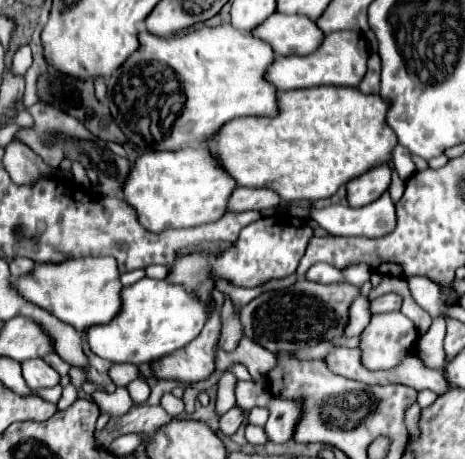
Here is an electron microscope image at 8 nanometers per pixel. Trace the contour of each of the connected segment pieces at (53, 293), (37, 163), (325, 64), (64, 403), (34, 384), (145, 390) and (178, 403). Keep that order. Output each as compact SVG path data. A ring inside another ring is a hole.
M88 256L84 260L68 260L68 264L56 264L56 266L38 264L32 274L22 276L12 284L20 290L20 294L26 300L38 304L56 318L64 320L66 324L72 324L78 332L90 326L108 324L122 310L120 272L116 260L112 260L110 256L100 256L100 258Z
M12 140L4 150L4 168L16 184L32 184L32 180L38 180L40 176L52 176L54 172L22 140Z
M344 30L332 32L324 38L324 44L308 56L278 56L274 66L268 68L268 80L278 90L296 90L312 86L358 86L366 74L368 50L360 32Z
M66 386L64 388L64 396L58 402L58 410L66 410L68 406L72 406L78 400L78 388L76 386Z
M34 358L28 362L22 362L22 374L24 380L28 384L28 388L32 390L40 390L40 388L52 388L60 384L60 376L54 368L50 368L44 360Z
M134 380L130 386L128 386L128 392L130 392L130 398L134 404L144 404L146 398L150 396L150 388L146 382L142 380Z
M164 394L164 396L162 396L160 406L162 406L162 408L164 408L172 418L176 418L178 414L182 414L182 412L184 412L184 402L182 402L180 398L172 396L172 394Z

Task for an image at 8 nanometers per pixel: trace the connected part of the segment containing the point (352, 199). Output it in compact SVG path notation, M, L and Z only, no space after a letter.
M384 166L384 168L374 168L372 172L366 172L362 178L350 180L346 184L348 204L352 208L362 208L378 200L390 188L390 178L392 178L392 172L388 166Z

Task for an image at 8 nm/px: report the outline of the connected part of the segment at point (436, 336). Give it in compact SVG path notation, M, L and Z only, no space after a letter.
M440 314L432 320L430 330L420 338L422 360L430 368L442 368L446 364L446 354L442 348L442 340L446 334L446 314Z

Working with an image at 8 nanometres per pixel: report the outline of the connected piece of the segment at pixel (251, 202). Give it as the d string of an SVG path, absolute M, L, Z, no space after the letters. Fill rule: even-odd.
M236 188L232 200L228 202L228 210L262 210L262 208L278 208L282 198L272 188Z

